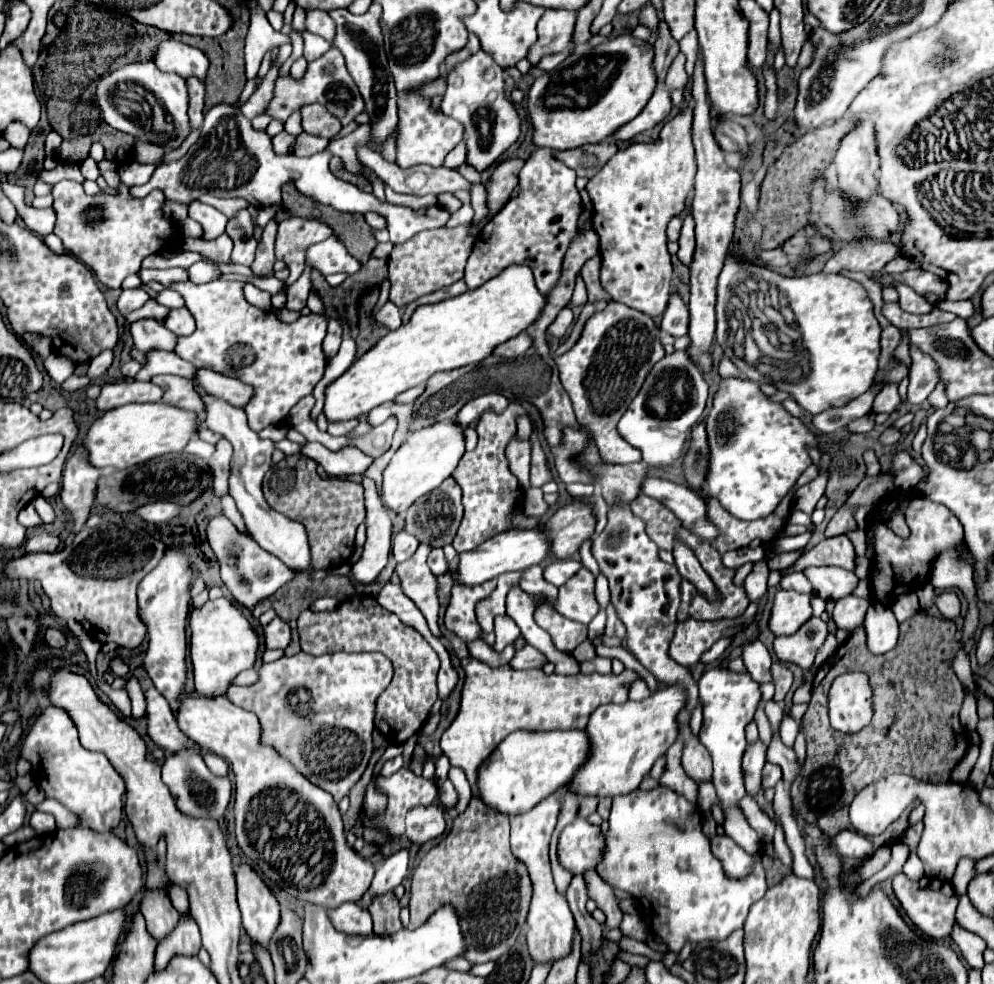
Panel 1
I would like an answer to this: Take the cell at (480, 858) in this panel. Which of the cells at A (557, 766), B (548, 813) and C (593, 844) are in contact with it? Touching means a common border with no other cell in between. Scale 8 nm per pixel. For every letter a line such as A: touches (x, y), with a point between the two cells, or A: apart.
A: touches (490, 808)
B: touches (525, 867)
C: apart

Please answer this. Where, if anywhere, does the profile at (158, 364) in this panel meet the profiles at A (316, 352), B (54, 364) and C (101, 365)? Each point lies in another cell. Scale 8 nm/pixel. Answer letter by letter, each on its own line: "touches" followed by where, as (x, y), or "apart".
A: touches (185, 359)
B: apart
C: apart

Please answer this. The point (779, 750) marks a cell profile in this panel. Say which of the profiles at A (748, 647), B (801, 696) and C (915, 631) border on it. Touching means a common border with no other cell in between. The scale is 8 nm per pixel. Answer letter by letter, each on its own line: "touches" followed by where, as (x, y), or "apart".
A: apart
B: apart
C: touches (796, 774)

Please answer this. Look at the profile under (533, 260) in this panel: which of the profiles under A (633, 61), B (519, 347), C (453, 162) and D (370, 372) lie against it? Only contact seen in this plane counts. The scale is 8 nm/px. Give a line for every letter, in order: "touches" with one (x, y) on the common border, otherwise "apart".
A: touches (545, 147)
B: apart
C: apart
D: touches (505, 269)

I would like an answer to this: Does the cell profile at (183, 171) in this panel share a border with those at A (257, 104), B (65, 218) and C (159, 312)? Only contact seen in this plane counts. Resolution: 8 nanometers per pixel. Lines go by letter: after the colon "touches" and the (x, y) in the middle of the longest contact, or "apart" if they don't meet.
A: touches (243, 114)
B: touches (147, 194)
C: apart

